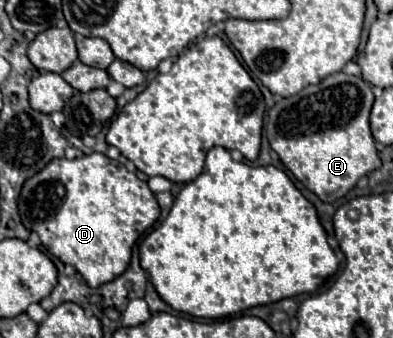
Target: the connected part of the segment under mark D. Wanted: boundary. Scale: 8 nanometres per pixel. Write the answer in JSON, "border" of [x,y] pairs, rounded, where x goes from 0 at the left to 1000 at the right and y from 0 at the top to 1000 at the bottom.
{"border":[[[216,456],[191,473],[140,467],[99,515],[74,527],[48,580],[48,633],[69,680],[89,680],[104,698],[109,728],[145,757],[160,781],[181,781],[242,852],[262,834],[282,834],[328,787],[333,740],[354,698],[364,698],[405,645],[405,604],[374,538],[328,509],[313,485],[272,467],[267,456]]]}

